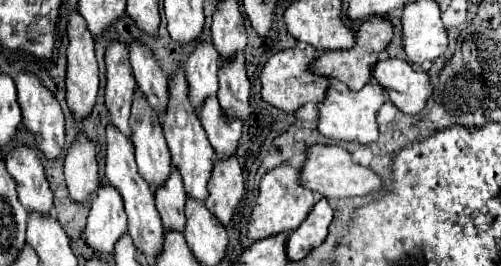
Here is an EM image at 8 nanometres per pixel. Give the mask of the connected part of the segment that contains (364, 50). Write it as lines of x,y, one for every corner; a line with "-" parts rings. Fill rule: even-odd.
370,17
368,21
364,21
358,31
356,31
356,45
344,51
332,51
332,53
320,53
310,65
312,65
312,73
322,75
326,79
338,79
342,83
346,83
352,91
362,89
370,77
372,77
372,65
378,61
378,53
384,51
388,47
392,39
392,25
390,21
386,21
384,17

